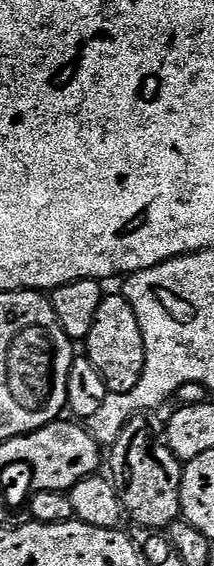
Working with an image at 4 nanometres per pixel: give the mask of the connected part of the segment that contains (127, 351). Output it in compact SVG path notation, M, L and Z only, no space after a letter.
M103 296L100 309L96 311L96 323L92 323L92 331L88 331L84 348L84 356L90 360L92 367L96 367L96 371L100 371L110 393L130 393L132 387L140 383L146 358L144 335L140 331L136 311L132 311L126 297Z

